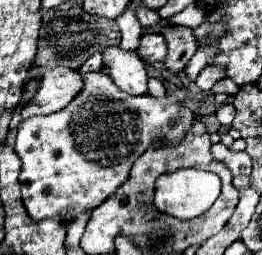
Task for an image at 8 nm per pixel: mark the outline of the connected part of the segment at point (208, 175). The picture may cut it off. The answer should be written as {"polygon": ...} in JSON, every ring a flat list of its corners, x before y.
{"polygon":[[177,169,173,173,159,175,159,179,155,181,155,195,151,207,155,207,155,211,159,213,167,213,177,219,193,219,203,211,207,211,219,197,219,193,221,179,215,173,201,169]]}

